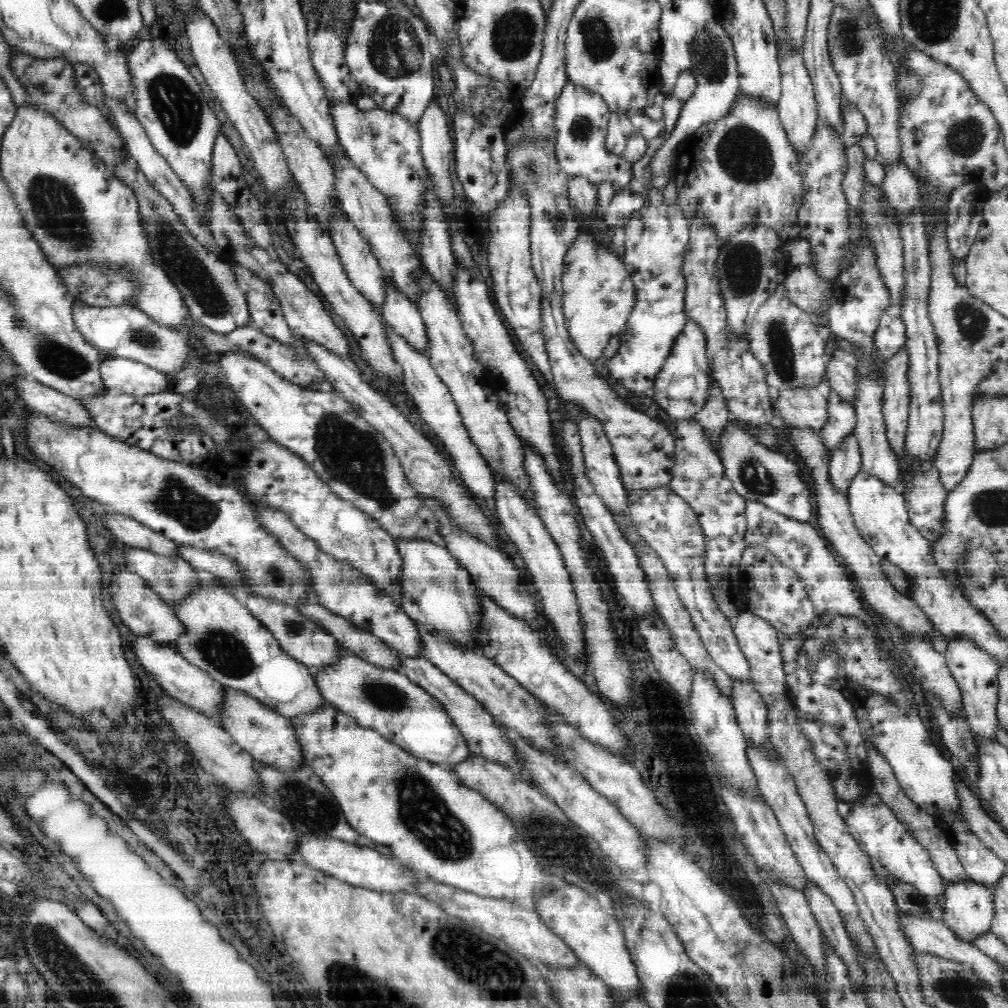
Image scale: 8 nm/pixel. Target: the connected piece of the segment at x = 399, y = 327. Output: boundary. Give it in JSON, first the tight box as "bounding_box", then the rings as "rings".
{"bounding_box":[382,276,430,356],"rings":[[[385,276],[387,297],[384,299],[382,319],[392,327],[392,332],[398,333],[400,337],[408,341],[408,345],[417,351],[418,354],[428,356],[430,342],[427,337],[427,327],[424,324],[422,315],[412,301],[392,285],[392,281]]]}

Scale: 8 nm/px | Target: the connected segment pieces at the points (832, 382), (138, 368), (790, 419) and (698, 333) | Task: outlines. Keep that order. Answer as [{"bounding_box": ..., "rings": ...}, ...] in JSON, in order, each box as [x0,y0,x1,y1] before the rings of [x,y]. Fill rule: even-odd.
[{"bounding_box":[826,356,858,403],"rings":[[[842,356],[832,357],[826,364],[826,385],[846,402],[854,403],[858,390],[858,374],[856,368],[846,364]]]},{"bounding_box":[100,357,170,396],"rings":[[[104,357],[100,376],[105,388],[132,396],[146,396],[166,390],[170,377],[165,373],[128,358]]]},{"bounding_box":[773,386,829,429],"rings":[[[810,386],[790,388],[775,398],[773,411],[790,426],[820,429],[829,417],[827,391]]]},{"bounding_box":[653,319,709,420],"rings":[[[688,319],[680,336],[676,337],[672,354],[656,375],[653,399],[672,417],[678,420],[693,417],[708,400],[709,376],[707,339],[703,327]]]}]

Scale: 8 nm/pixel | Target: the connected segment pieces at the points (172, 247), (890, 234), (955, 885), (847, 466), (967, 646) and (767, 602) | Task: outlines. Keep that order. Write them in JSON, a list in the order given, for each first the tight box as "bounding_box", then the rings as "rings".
[{"bounding_box":[114,155,252,334],"rings":[[[127,155],[124,162],[114,168],[114,174],[134,191],[138,199],[140,219],[148,235],[150,257],[183,294],[190,317],[196,323],[220,334],[246,326],[252,318],[245,291],[237,282],[228,261],[216,257],[214,251],[198,243],[198,239],[192,236],[184,221],[173,210],[171,202],[148,182],[131,156]]]},{"bounding_box":[862,178,904,305],"rings":[[[864,178],[866,184],[864,184],[864,205],[862,208],[862,218],[864,223],[868,226],[868,233],[870,233],[872,246],[874,247],[876,253],[876,262],[878,268],[880,269],[880,274],[882,275],[882,280],[885,282],[886,287],[888,287],[891,302],[894,305],[901,305],[904,302],[904,253],[903,253],[903,242],[899,233],[899,225],[894,222],[889,214],[888,210],[884,208],[884,201],[881,201],[881,196],[884,195],[881,186],[872,186],[871,182],[867,182]]]},{"bounding_box":[943,879,995,941],"rings":[[[972,879],[945,881],[943,921],[962,941],[973,940],[991,928],[995,915],[992,888]]]},{"bounding_box":[829,433,861,495],"rings":[[[853,433],[846,436],[846,440],[838,448],[834,448],[830,455],[829,474],[836,490],[847,495],[854,476],[861,471],[861,466],[861,450]]]},{"bounding_box":[945,638,999,743],"rings":[[[960,638],[960,640],[950,640],[947,643],[945,652],[947,667],[952,673],[963,697],[964,716],[975,736],[975,743],[981,743],[986,739],[995,740],[995,732],[999,722],[997,717],[998,704],[998,663],[988,655],[984,649],[980,649],[974,642]]]},{"bounding_box":[740,547,821,636],"rings":[[[749,547],[744,550],[740,562],[740,567],[744,572],[748,572],[750,582],[748,590],[744,591],[744,604],[749,613],[756,614],[759,618],[764,618],[770,626],[784,636],[802,634],[802,630],[813,627],[814,618],[821,619],[816,615],[814,604],[808,599],[805,584],[796,575],[793,569],[788,569],[784,563],[776,559],[772,552],[764,547]]]}]

